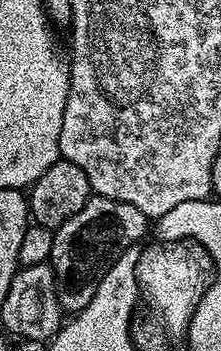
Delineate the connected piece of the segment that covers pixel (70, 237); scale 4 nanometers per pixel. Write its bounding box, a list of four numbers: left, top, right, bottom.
[50,195,150,314]

